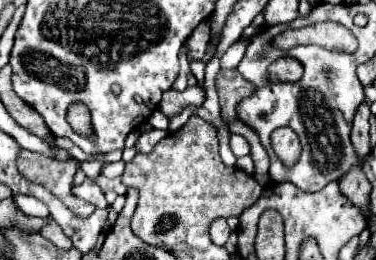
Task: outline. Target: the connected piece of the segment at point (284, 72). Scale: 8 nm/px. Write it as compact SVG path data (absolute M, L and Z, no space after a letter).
M281 57L273 61L269 69L269 77L273 81L297 81L301 79L301 75L303 75L303 67L291 57Z

